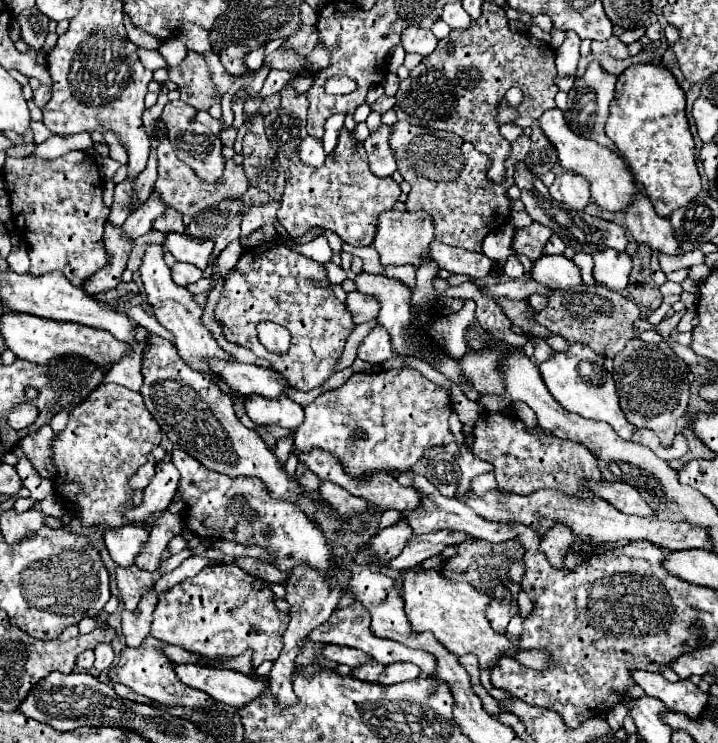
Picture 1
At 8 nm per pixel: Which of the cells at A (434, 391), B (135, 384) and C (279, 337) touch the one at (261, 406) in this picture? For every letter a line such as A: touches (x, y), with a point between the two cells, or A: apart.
A: touches (303, 418)
B: apart
C: apart

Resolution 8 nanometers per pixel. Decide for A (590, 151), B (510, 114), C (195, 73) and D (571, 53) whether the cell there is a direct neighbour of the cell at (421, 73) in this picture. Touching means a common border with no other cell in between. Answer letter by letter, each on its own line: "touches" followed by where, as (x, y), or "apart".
A: touches (543, 112)
B: touches (498, 112)
C: apart
D: touches (554, 63)

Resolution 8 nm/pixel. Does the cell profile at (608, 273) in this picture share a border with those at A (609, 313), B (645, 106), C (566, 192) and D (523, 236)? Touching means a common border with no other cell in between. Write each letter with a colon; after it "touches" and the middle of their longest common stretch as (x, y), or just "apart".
A: touches (607, 286)
B: apart
C: apart
D: apart

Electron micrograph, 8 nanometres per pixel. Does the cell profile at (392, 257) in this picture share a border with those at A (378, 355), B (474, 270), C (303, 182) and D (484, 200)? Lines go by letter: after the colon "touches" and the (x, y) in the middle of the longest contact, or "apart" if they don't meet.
A: apart
B: touches (429, 247)
C: touches (376, 223)
D: touches (427, 217)

